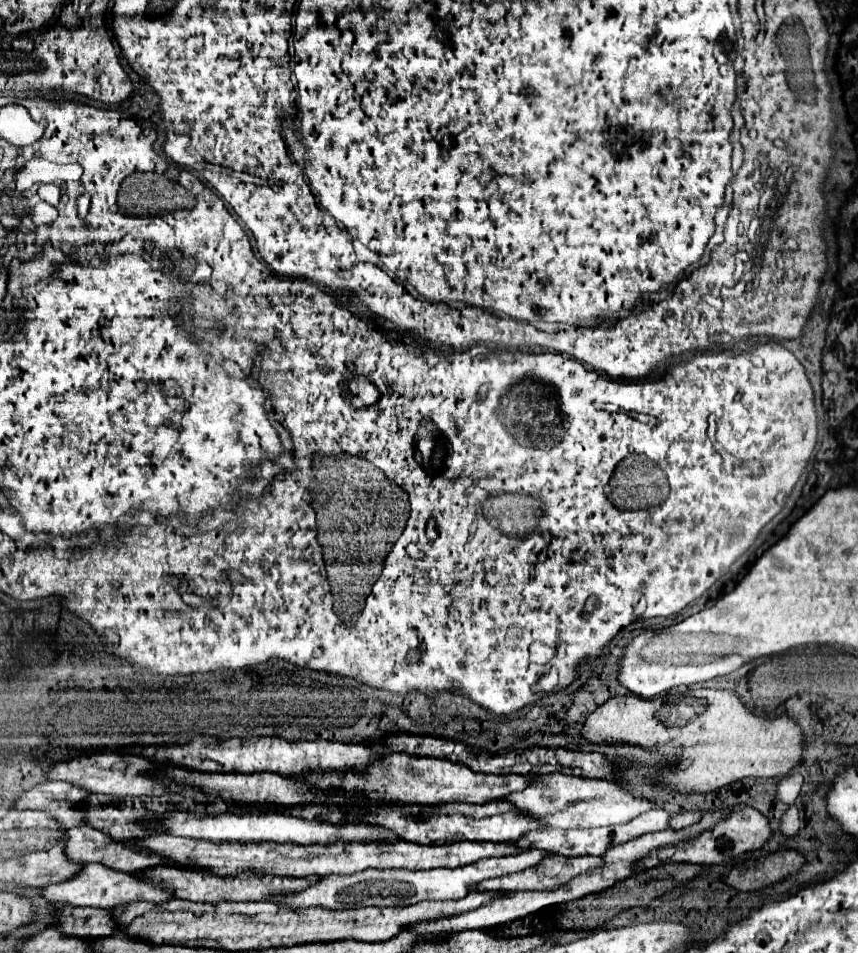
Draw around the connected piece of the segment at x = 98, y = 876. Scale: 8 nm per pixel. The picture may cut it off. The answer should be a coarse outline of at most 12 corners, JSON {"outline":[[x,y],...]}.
{"outline":[[100,863],[84,865],[70,881],[42,887],[52,903],[112,909],[144,899],[172,899]]}

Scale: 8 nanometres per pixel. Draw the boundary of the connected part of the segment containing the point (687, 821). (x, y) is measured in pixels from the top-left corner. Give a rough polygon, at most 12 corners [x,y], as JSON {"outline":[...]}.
{"outline":[[678,813],[670,819],[674,831],[696,823],[702,813]]}

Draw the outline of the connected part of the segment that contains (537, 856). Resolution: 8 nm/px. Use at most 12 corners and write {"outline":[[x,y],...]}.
{"outline":[[526,849],[460,869],[366,869],[278,897],[292,909],[404,907],[466,897],[538,865]]}

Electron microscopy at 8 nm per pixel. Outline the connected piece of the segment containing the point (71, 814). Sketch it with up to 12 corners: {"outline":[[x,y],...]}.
{"outline":[[64,781],[24,791],[10,811],[50,813],[68,829],[86,791]]}

